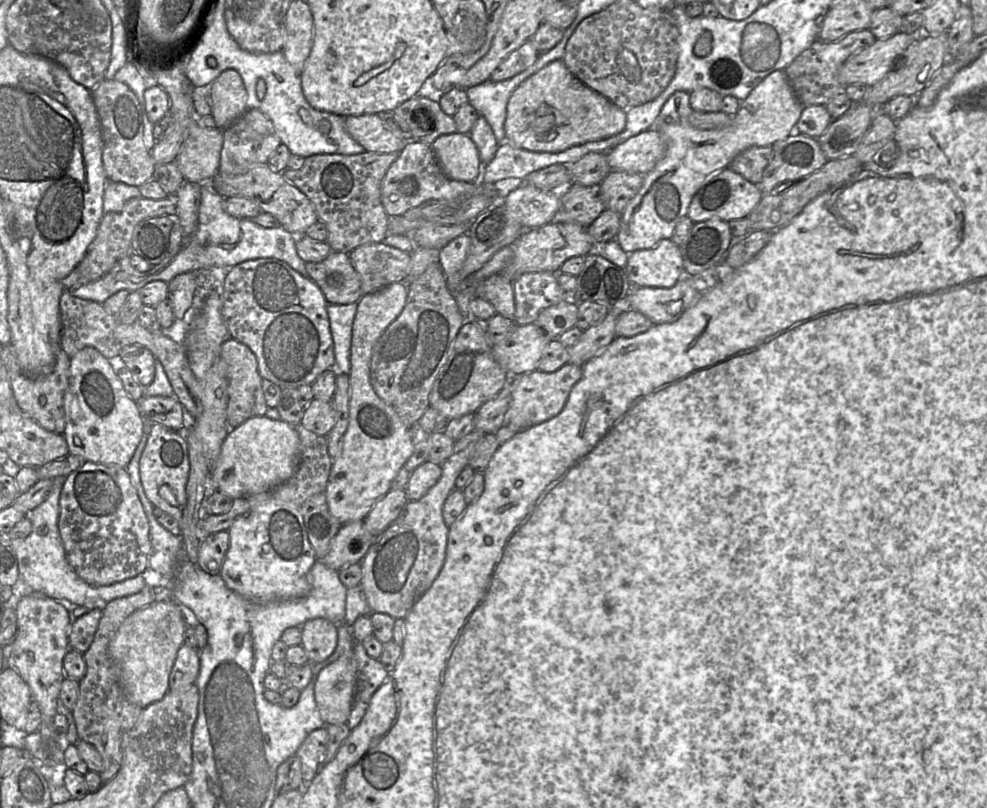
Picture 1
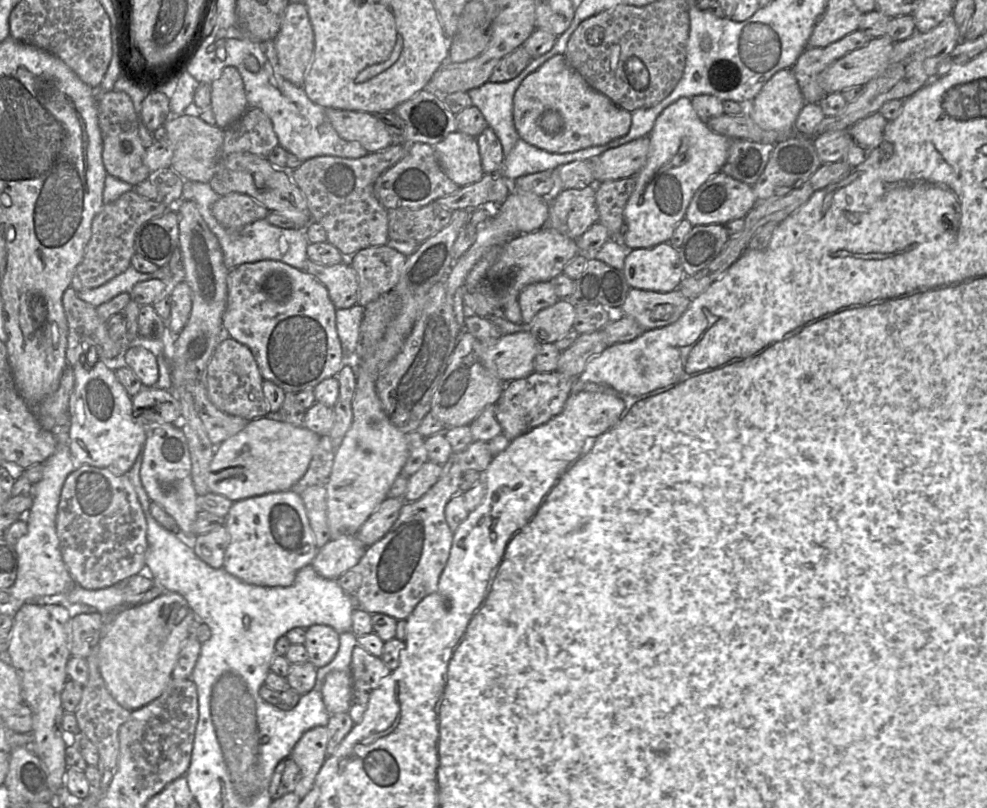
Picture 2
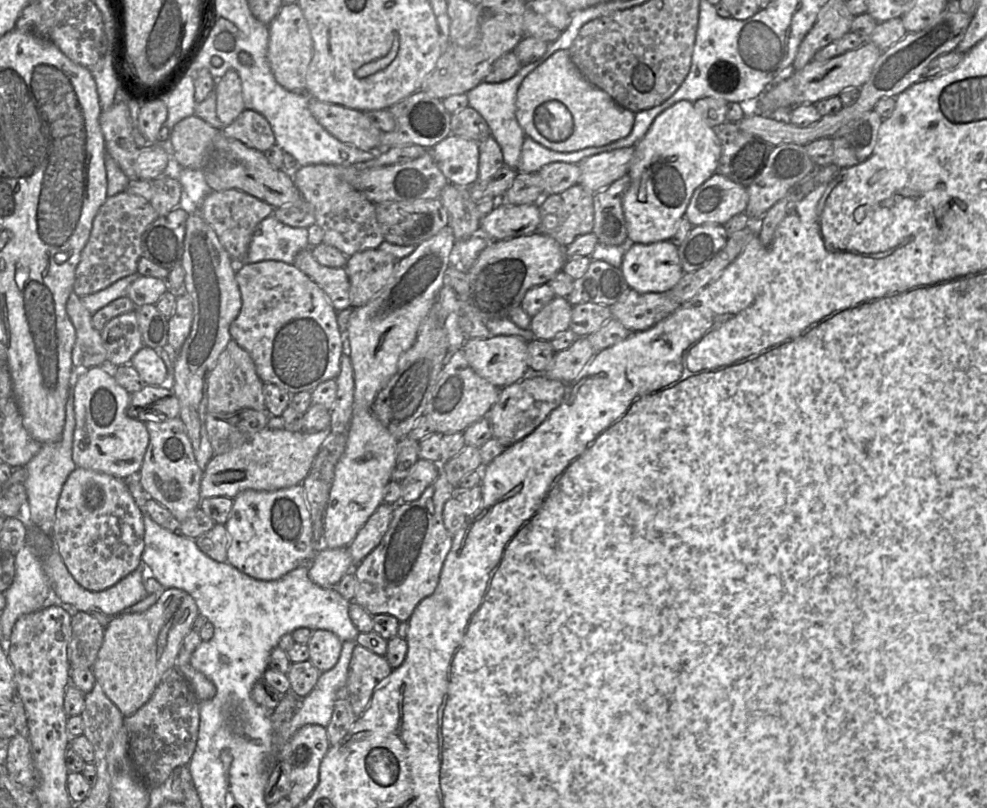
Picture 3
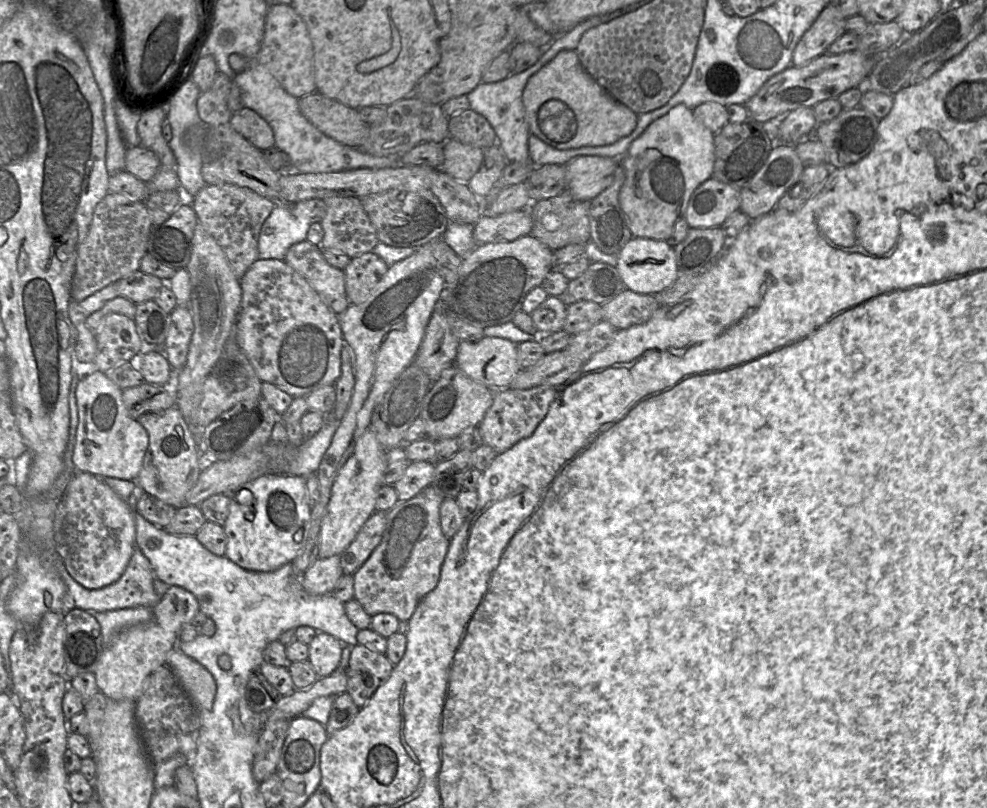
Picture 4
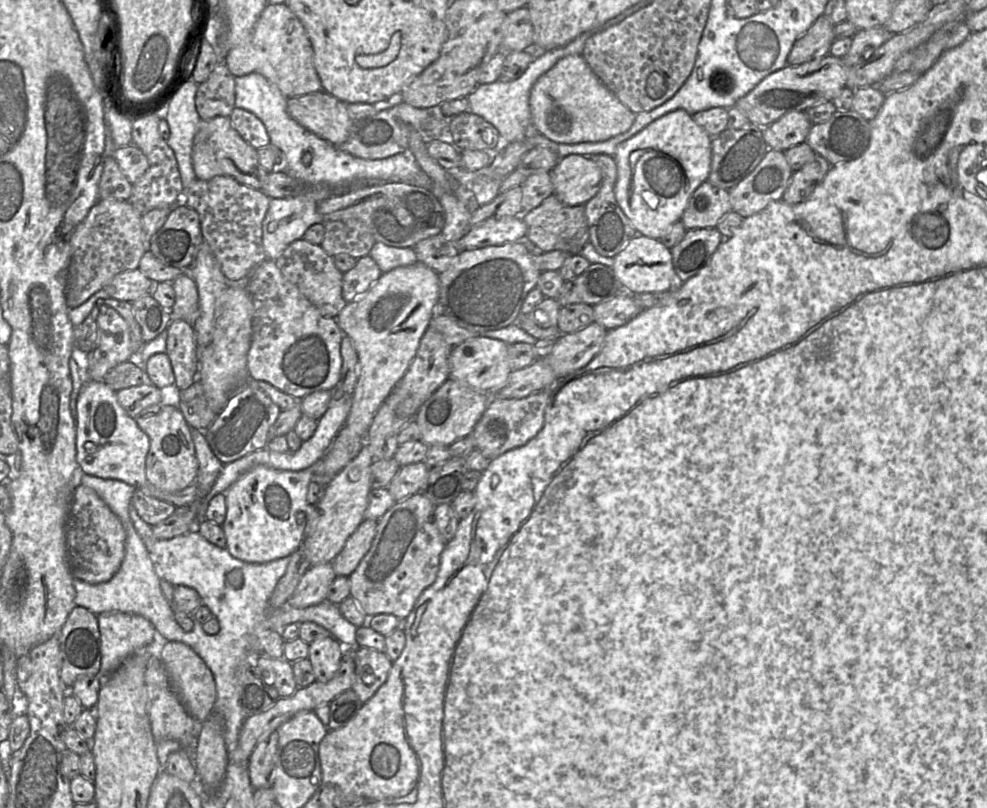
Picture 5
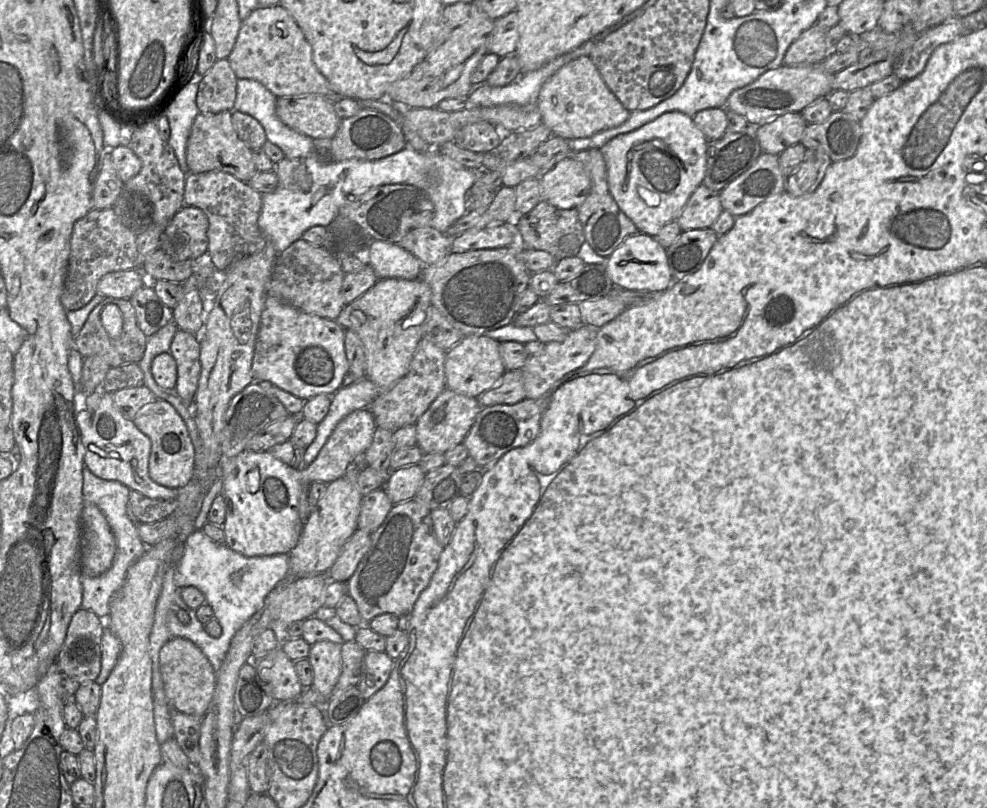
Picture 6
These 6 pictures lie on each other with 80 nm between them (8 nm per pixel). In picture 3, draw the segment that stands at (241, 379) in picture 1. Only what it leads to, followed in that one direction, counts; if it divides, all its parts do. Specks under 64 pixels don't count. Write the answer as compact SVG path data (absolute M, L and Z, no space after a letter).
M231 338L207 379L207 406L210 413L232 413L240 409L265 411L263 382L248 352Z

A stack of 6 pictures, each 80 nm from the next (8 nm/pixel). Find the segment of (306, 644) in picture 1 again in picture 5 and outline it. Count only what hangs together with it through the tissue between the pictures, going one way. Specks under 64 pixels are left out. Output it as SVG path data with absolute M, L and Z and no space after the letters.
M333 636L318 638L309 643L310 660L316 680L328 682L340 668L347 649Z

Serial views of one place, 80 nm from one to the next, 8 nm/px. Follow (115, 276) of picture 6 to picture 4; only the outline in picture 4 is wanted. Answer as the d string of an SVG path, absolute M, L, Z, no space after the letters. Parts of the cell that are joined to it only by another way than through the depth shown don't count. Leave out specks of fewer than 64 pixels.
M140 270L117 281L120 295L139 304L154 300L160 292L163 281L157 276L146 274Z

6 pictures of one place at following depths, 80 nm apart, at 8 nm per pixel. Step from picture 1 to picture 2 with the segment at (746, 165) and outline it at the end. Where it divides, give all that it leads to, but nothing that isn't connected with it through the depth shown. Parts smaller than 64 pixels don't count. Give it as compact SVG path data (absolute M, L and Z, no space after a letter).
M732 139L721 171L752 187L764 171L774 146L775 144Z

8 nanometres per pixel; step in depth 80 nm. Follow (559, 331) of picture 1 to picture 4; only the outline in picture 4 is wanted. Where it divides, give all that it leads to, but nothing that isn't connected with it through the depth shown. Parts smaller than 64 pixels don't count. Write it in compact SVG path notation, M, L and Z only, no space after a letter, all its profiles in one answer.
M548 296L531 314L531 319L540 335L563 330L567 306L561 298Z

